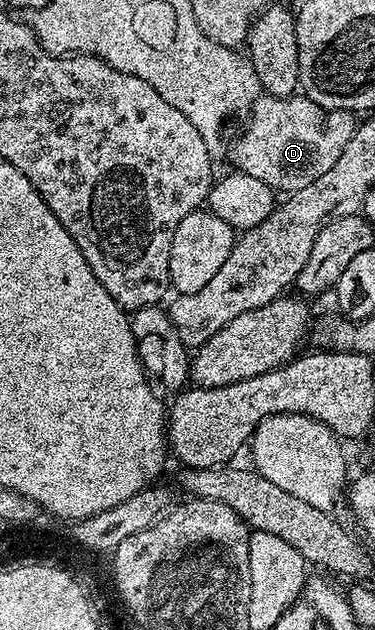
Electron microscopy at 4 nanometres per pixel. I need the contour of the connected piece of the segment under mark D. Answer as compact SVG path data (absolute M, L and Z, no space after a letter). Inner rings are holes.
M263 95L250 106L250 118L242 129L242 134L234 141L230 149L230 157L234 160L233 168L244 175L252 175L252 179L260 179L269 189L281 191L289 195L300 191L300 187L308 187L308 183L316 183L324 171L330 170L332 163L340 159L344 147L348 147L348 139L352 139L356 128L355 114L349 109L325 109L312 103L304 95L293 97L271 97Z

